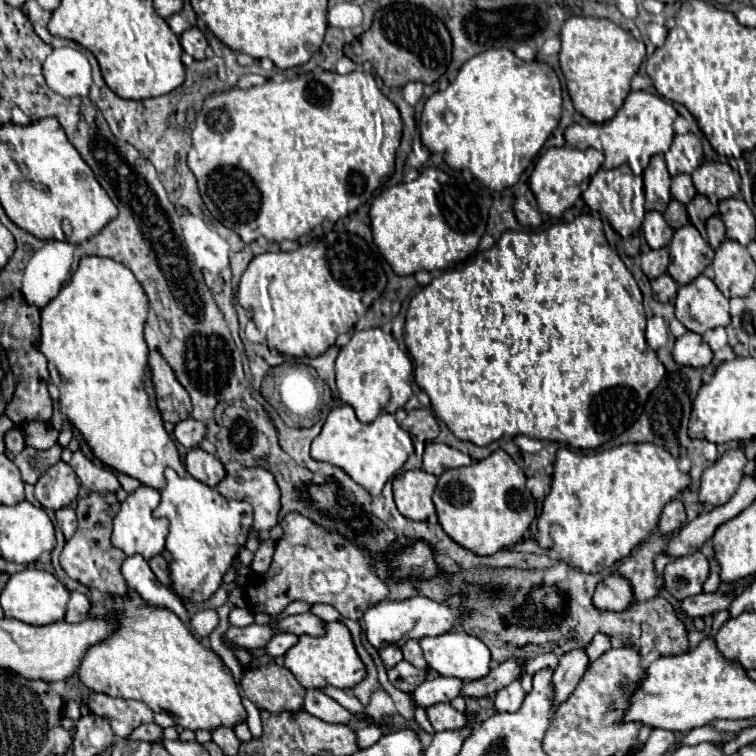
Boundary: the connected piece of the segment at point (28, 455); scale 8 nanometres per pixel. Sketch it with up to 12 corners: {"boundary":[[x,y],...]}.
{"boundary":[[61,446],[49,450],[23,448],[15,456],[21,478],[37,478],[61,460]]}

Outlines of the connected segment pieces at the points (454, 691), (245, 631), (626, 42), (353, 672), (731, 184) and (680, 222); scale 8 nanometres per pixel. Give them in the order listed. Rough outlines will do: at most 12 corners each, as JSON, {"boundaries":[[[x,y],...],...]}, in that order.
{"boundaries":[[[435,678],[419,684],[413,706],[429,708],[459,696],[463,682]],[[269,624],[231,626],[225,640],[233,646],[263,648],[273,634]],[[571,16],[559,64],[579,114],[611,120],[645,44],[607,18]],[[343,622],[299,636],[283,664],[305,688],[353,688],[365,676]],[[705,162],[691,174],[713,204],[739,196],[739,172]],[[677,200],[669,202],[665,220],[671,228],[689,224],[687,210]]]}

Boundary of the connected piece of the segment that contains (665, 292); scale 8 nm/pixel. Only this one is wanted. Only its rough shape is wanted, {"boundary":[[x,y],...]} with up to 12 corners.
{"boundary":[[669,274],[651,282],[659,302],[673,302],[677,282]]}

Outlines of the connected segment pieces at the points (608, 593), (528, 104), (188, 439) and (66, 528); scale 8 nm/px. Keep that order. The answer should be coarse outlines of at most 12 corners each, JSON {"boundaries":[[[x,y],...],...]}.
{"boundaries":[[[611,574],[597,584],[593,604],[623,612],[633,602],[631,582]],[[467,60],[421,142],[487,188],[517,184],[561,118],[549,64]],[[193,418],[175,424],[173,434],[185,448],[195,448],[205,426]],[[73,506],[55,512],[57,526],[65,540],[69,540],[77,528]]]}

